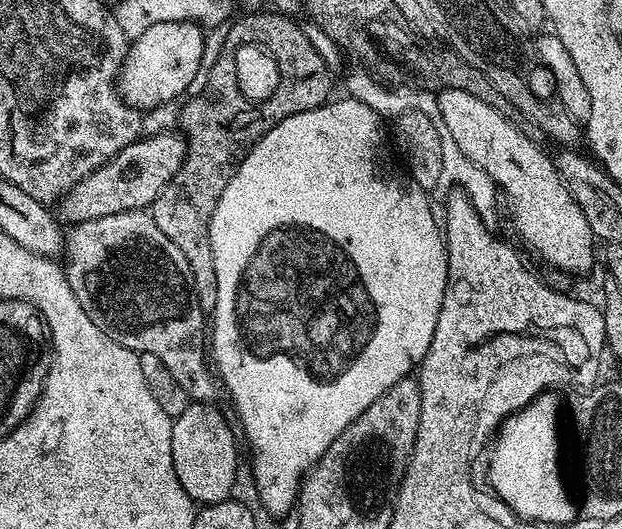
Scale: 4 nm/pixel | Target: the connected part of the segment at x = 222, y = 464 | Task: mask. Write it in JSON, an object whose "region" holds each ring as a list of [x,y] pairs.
{"region":[[[192,401],[172,422],[171,460],[174,461],[175,475],[185,496],[200,505],[227,500],[236,481],[236,439],[218,408],[215,404]]]}

